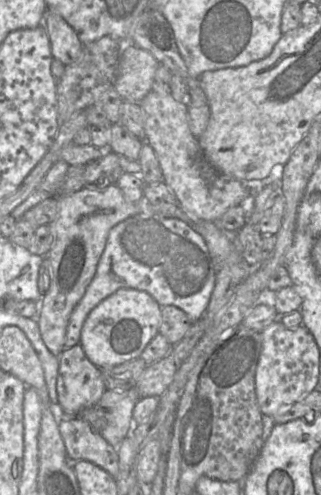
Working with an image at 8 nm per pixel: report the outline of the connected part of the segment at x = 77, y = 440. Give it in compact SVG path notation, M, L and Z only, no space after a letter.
M78 416L60 417L58 426L71 462L89 461L116 478L119 473L117 449Z

